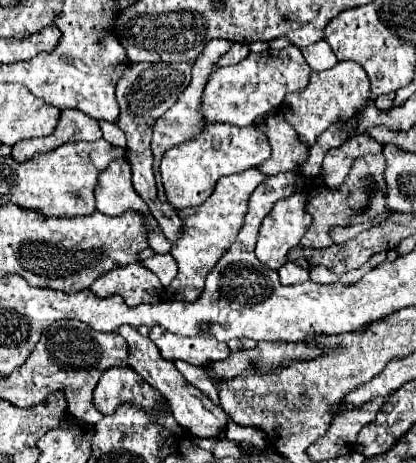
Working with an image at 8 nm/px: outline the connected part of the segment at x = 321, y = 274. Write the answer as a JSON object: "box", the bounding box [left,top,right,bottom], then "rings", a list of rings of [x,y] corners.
{"box":[309,266,341,284],"rings":[[[315,266],[315,268],[311,268],[309,274],[311,274],[311,280],[317,282],[317,284],[333,284],[333,282],[341,280],[341,276],[329,272],[329,270],[323,268],[323,266]]]}

